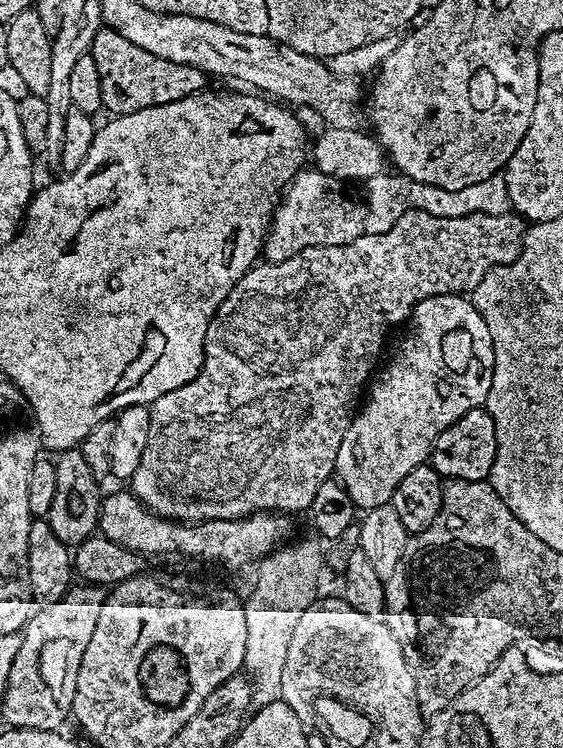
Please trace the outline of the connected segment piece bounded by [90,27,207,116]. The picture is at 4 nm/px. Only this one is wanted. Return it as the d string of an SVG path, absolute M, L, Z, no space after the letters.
M101 27L92 43L90 55L100 78L102 108L112 116L125 116L150 106L165 105L192 96L207 87L206 74L197 67L158 58L134 42L127 41L113 28Z

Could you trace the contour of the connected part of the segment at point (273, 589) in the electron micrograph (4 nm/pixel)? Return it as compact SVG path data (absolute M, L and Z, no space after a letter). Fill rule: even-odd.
M308 540L289 543L275 552L269 552L259 561L256 585L248 600L243 601L246 614L246 654L243 671L252 682L252 704L263 706L280 699L282 690L282 666L286 666L286 650L290 646L290 634L298 626L298 618L314 603L316 575L320 572L320 552Z

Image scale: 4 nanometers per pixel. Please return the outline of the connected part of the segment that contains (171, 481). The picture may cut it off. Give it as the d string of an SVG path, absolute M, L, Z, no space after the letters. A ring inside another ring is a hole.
M415 209L404 213L402 218L398 218L397 224L385 233L362 235L338 246L314 246L282 262L257 263L231 288L230 294L222 297L220 305L212 314L210 326L204 329L204 361L200 373L191 377L184 386L178 386L178 390L162 394L162 398L158 398L148 408L150 434L146 438L146 450L142 450L142 462L138 462L138 470L134 470L130 481L132 495L138 497L155 516L179 520L182 524L201 524L203 520L240 520L243 516L255 516L258 512L307 513L310 502L314 502L318 486L329 480L336 469L338 446L377 367L376 359L384 348L388 327L391 324L403 325L411 317L412 309L426 298L471 293L478 282L486 278L490 269L497 264L509 264L518 258L520 247L524 245L525 231L524 217L515 214L495 216L476 212L464 217L444 218Z

